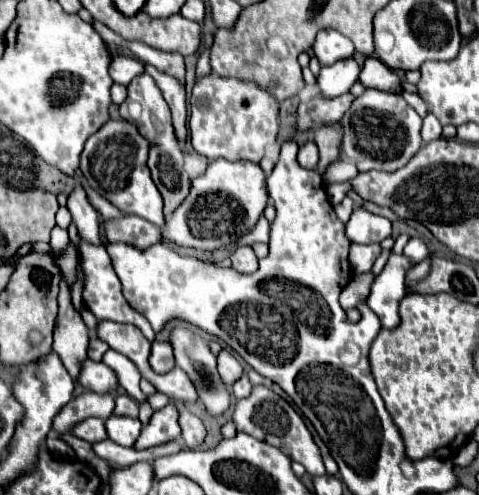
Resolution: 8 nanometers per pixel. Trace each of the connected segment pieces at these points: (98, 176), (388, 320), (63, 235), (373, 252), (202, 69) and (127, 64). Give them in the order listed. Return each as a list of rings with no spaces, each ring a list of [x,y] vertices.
[[[112,118],[94,136],[88,138],[82,152],[80,172],[86,176],[94,192],[110,200],[124,214],[140,216],[162,228],[164,202],[156,184],[150,178],[150,170],[146,166],[146,150],[148,150],[148,142],[138,134],[138,128],[134,124],[122,122],[120,118]]]
[[[392,254],[388,258],[388,264],[380,272],[380,276],[374,280],[374,286],[370,290],[368,306],[370,310],[380,318],[382,328],[396,328],[400,324],[398,304],[402,300],[402,282],[406,272],[414,266],[414,262],[408,256],[396,256]]]
[[[54,226],[50,244],[52,244],[56,250],[64,250],[64,248],[68,246],[68,232],[66,232],[64,228],[60,228],[60,226]]]
[[[354,244],[350,248],[350,264],[352,264],[352,270],[356,274],[360,272],[370,272],[372,266],[374,266],[374,260],[380,256],[380,244],[372,244],[372,246],[358,246]]]
[[[210,48],[203,49],[197,62],[196,67],[197,78],[200,76],[205,76],[206,74],[209,74],[211,72],[209,56],[210,56]]]
[[[116,54],[112,58],[112,64],[110,64],[110,76],[114,82],[118,84],[124,84],[128,86],[132,82],[132,78],[140,76],[146,72],[146,64],[140,62],[138,58],[134,56],[128,56],[128,54]]]

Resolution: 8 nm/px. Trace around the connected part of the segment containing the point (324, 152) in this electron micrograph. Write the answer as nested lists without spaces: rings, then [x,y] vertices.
[[[324,124],[314,130],[314,142],[319,150],[318,172],[322,175],[328,165],[341,157],[342,124]]]

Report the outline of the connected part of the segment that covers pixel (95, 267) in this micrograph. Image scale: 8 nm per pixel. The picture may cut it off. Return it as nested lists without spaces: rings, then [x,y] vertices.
[[[78,236],[78,250],[80,250],[80,266],[82,266],[82,272],[84,272],[84,280],[82,280],[82,302],[84,306],[98,318],[98,320],[112,320],[112,322],[124,322],[124,324],[134,324],[138,326],[146,338],[152,342],[154,340],[154,330],[150,326],[150,322],[140,314],[136,312],[128,302],[126,298],[122,296],[122,286],[120,286],[120,280],[112,268],[112,262],[110,262],[110,256],[108,252],[104,250],[104,246],[96,246],[96,244],[90,244],[86,240],[82,240]]]

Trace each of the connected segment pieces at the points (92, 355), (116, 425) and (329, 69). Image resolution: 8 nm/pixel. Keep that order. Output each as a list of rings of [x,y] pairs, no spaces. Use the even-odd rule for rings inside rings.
[[[90,336],[90,344],[88,344],[88,358],[90,360],[102,360],[102,354],[108,350],[108,346],[96,338],[96,336]]]
[[[110,416],[106,420],[108,438],[118,442],[120,446],[134,446],[136,438],[140,436],[142,423],[138,418],[133,419],[125,416]]]
[[[344,58],[320,70],[318,86],[322,94],[326,94],[328,98],[334,98],[334,96],[346,94],[352,88],[352,84],[358,80],[358,76],[360,76],[358,62],[354,58]]]

